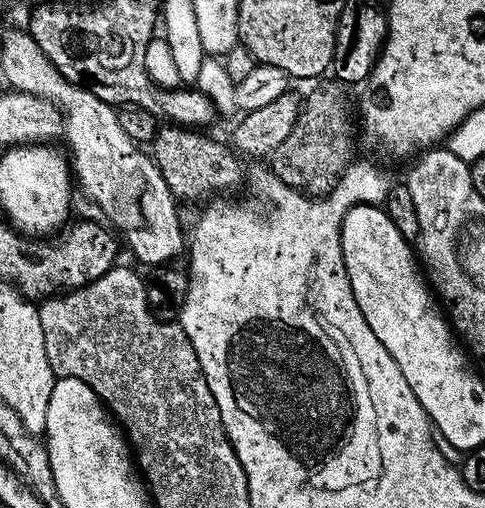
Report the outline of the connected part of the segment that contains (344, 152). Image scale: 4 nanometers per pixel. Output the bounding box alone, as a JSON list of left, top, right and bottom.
[271,84,355,197]

